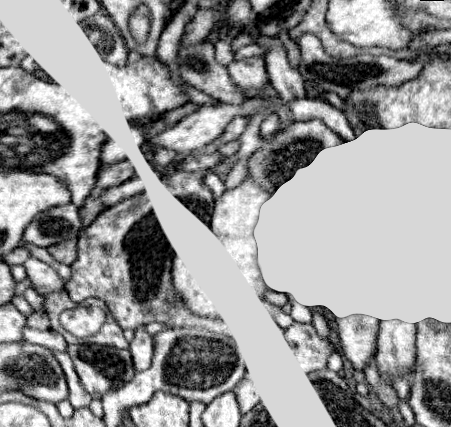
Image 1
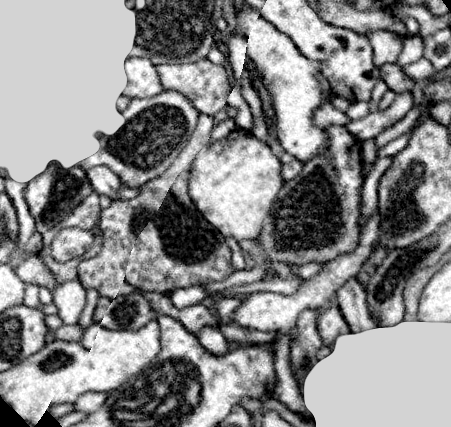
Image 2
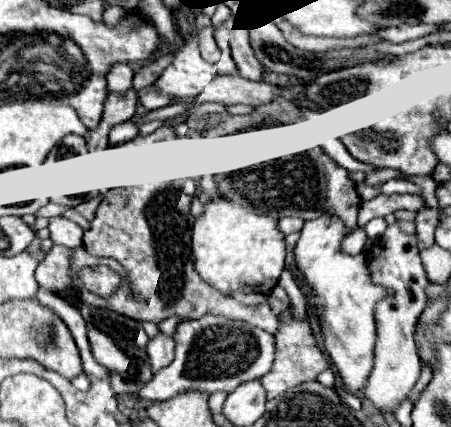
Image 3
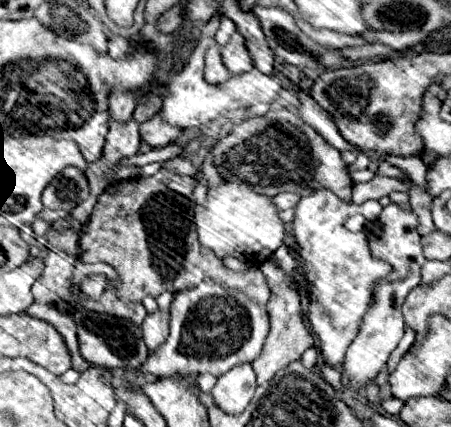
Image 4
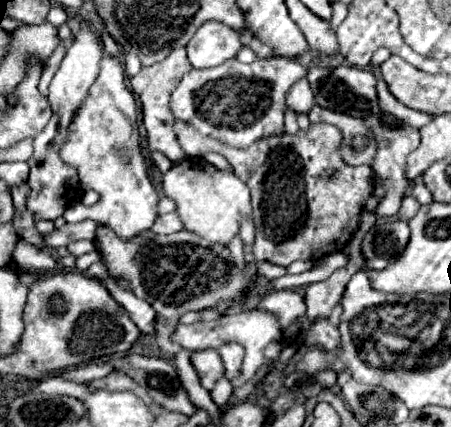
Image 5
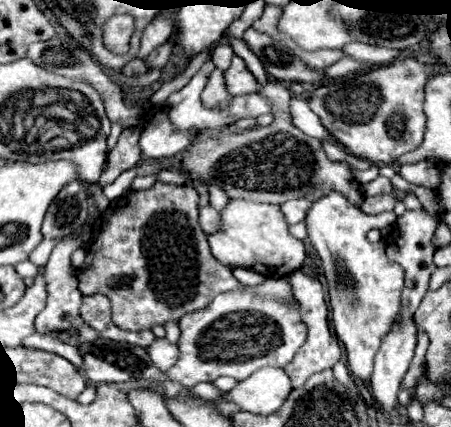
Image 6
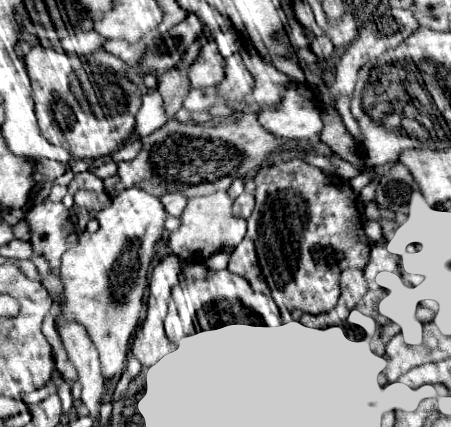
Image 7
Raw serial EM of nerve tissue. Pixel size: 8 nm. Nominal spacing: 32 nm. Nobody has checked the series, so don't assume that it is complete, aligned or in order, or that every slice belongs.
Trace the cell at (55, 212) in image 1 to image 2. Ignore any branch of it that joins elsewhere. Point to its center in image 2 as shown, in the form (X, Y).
(131, 311)

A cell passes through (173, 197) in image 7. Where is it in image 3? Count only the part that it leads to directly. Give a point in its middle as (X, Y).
(288, 226)

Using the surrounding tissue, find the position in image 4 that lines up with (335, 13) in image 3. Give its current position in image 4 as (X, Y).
(346, 8)

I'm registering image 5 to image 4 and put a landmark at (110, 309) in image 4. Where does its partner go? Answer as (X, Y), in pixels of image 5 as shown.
(343, 120)

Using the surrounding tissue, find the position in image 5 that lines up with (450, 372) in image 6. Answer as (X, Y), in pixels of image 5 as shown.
(18, 56)

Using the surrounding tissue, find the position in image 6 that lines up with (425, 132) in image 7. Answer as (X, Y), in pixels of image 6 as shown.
(46, 146)

